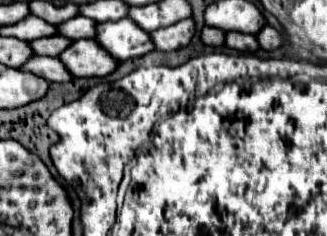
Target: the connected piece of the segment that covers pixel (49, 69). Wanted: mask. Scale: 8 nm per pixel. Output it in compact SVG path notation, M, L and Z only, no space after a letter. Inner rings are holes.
M34 56L26 68L22 66L22 70L30 70L42 78L46 78L48 82L70 82L70 78L74 78L66 66L58 60L58 58L52 58L52 56Z

